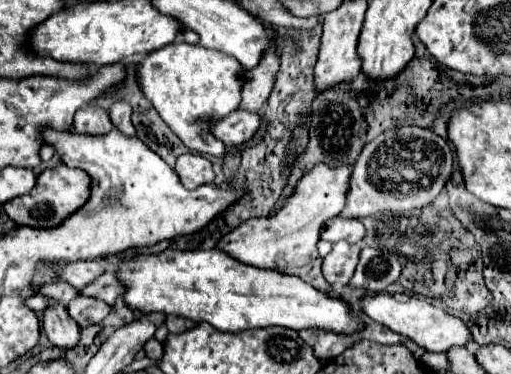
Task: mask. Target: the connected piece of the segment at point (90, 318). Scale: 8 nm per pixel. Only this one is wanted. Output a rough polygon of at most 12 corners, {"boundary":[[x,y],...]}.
{"boundary":[[77,297],[67,311],[79,327],[101,323],[111,305]]}

